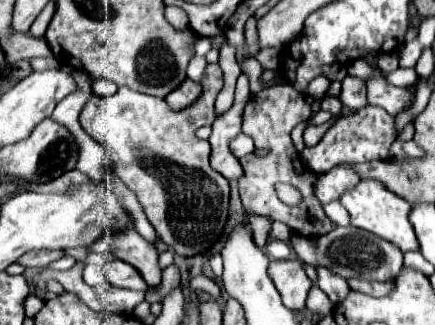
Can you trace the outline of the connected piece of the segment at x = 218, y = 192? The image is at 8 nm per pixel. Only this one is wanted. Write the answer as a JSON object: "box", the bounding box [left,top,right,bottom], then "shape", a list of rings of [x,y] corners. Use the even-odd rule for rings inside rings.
{"box":[78,64,230,256],"shape":[[[208,64],[204,70],[204,78],[202,78],[200,98],[184,110],[174,112],[164,102],[164,98],[132,92],[130,88],[122,86],[110,98],[92,96],[84,104],[80,118],[78,118],[84,132],[88,132],[88,136],[98,140],[106,148],[108,158],[116,166],[118,178],[136,192],[136,196],[138,196],[140,204],[144,206],[146,216],[152,222],[152,226],[156,228],[158,236],[168,246],[172,246],[180,256],[194,256],[200,252],[208,252],[212,248],[212,244],[224,234],[224,226],[228,220],[228,198],[230,198],[228,180],[210,166],[208,140],[200,140],[196,136],[196,130],[200,126],[212,125],[215,120],[215,99],[220,88],[222,88],[222,70],[218,64]]]}

